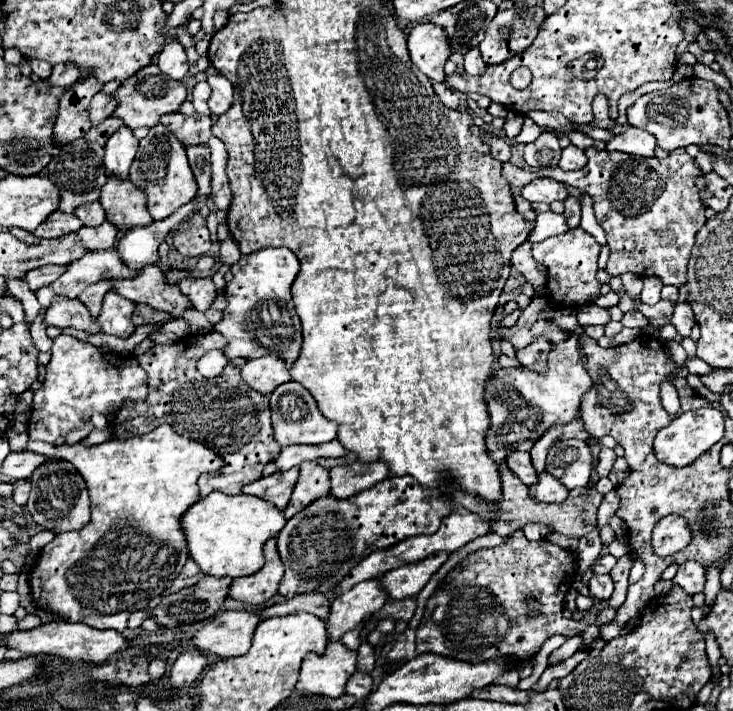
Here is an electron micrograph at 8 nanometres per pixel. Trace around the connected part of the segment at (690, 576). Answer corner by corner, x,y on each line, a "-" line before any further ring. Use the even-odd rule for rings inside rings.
686,560
684,564
680,564
678,574
672,578
674,584
678,584
687,593
694,595
702,592
704,589
704,582
706,582
706,572
702,564
696,564
694,560

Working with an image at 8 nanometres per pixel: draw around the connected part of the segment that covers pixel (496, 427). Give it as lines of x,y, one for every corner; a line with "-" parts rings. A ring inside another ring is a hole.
568,342
552,344
548,354
548,370
536,374
524,368
500,368
484,386
484,400
488,404
490,426
486,432
488,456
500,464
508,450
530,450
534,442
552,426
568,424
578,416
580,398
590,390
592,380
582,366
576,348
568,348

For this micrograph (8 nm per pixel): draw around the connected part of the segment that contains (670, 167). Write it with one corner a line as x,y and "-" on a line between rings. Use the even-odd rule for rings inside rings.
593,146
584,152
588,162
570,180
592,198
596,220
606,232
610,246
606,272
658,276
664,284
680,288
686,282
686,262
694,236
706,222
706,206
696,188
702,170
694,164
694,158
684,148
670,152
664,162
656,158
638,162
630,154
598,152

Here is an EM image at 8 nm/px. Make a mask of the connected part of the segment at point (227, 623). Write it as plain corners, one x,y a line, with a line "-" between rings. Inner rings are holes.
222,612
196,632
192,644
204,654
220,658
242,656
250,650
252,634
260,620
256,612

